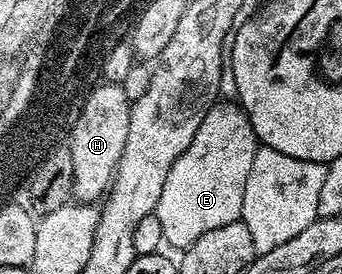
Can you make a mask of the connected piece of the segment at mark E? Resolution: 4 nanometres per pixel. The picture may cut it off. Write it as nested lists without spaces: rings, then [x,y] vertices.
[[[234,102],[222,103],[215,103],[208,110],[188,150],[168,170],[168,182],[164,182],[156,209],[163,233],[179,232],[186,242],[208,230],[216,230],[216,226],[236,224],[242,219],[244,184],[260,141],[241,107]]]

